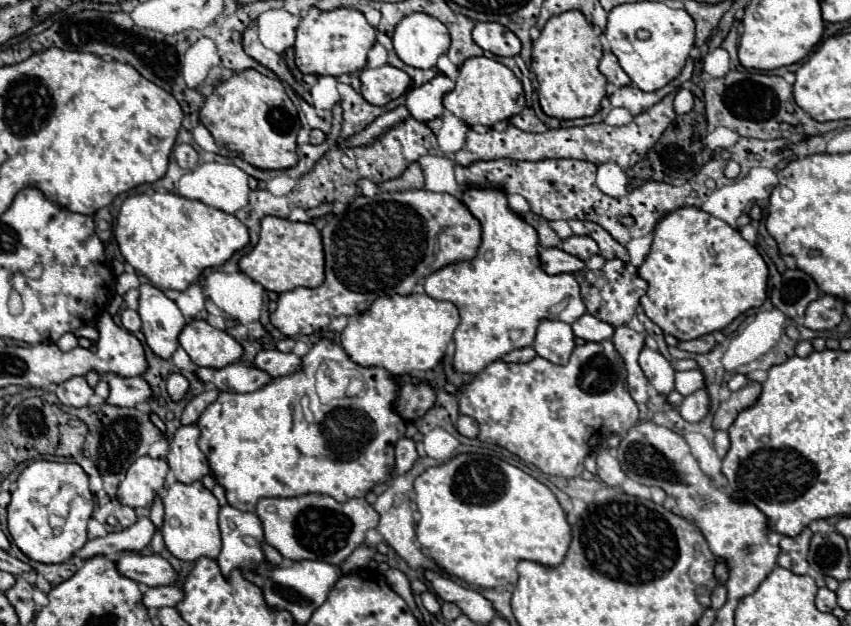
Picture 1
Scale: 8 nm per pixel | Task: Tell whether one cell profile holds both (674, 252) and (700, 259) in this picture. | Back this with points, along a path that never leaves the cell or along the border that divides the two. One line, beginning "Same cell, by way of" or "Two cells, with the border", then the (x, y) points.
Same cell, by way of (687, 254)

